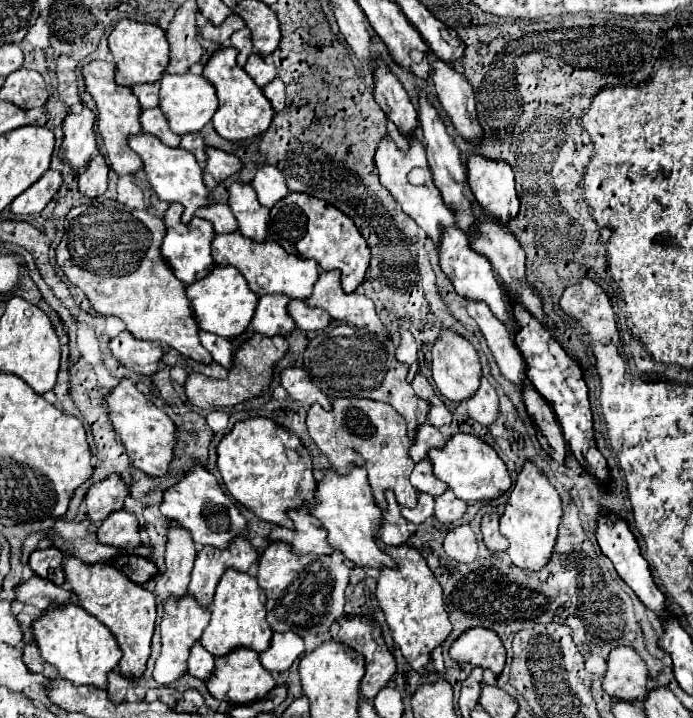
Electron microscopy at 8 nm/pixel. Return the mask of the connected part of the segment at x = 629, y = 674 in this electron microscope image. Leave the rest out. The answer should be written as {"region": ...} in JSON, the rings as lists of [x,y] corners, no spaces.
{"region":[[[617,646],[607,658],[603,690],[619,700],[643,700],[647,696],[649,672],[631,646]]]}

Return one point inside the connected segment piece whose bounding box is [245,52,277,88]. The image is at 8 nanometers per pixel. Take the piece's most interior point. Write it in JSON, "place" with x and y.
{"place":[256,67]}

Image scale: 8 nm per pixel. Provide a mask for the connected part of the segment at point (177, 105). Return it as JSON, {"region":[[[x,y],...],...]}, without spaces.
{"region":[[[191,72],[183,76],[173,76],[173,74],[163,74],[161,80],[161,90],[159,90],[159,108],[163,110],[169,130],[175,132],[177,136],[199,132],[215,114],[217,110],[217,96],[215,88],[203,78],[195,76]]]}

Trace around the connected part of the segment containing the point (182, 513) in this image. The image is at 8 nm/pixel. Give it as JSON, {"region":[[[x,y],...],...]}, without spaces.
{"region":[[[193,462],[191,470],[185,472],[183,478],[175,486],[171,486],[163,492],[163,502],[159,508],[161,508],[163,516],[167,516],[169,520],[175,520],[183,528],[191,530],[193,542],[203,544],[203,546],[227,548],[229,542],[235,536],[245,534],[245,528],[247,528],[247,522],[239,514],[239,508],[221,490],[217,478],[211,472],[207,472],[199,462]]]}

